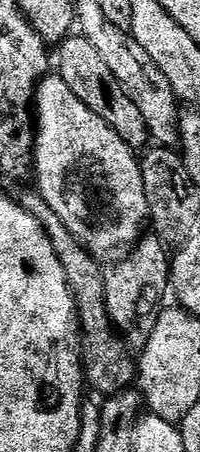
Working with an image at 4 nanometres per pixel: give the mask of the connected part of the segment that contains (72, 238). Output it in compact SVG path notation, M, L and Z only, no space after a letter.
M25 192L19 196L19 203L44 226L55 246L55 252L59 254L59 260L63 262L63 270L67 274L73 297L76 298L77 314L80 318L81 361L86 385L103 393L103 396L124 391L136 379L137 364L134 357L131 358L132 351L128 343L116 331L107 314L102 265L100 262L98 264L98 259L89 248L67 228L62 213L58 209L56 212L39 193Z

